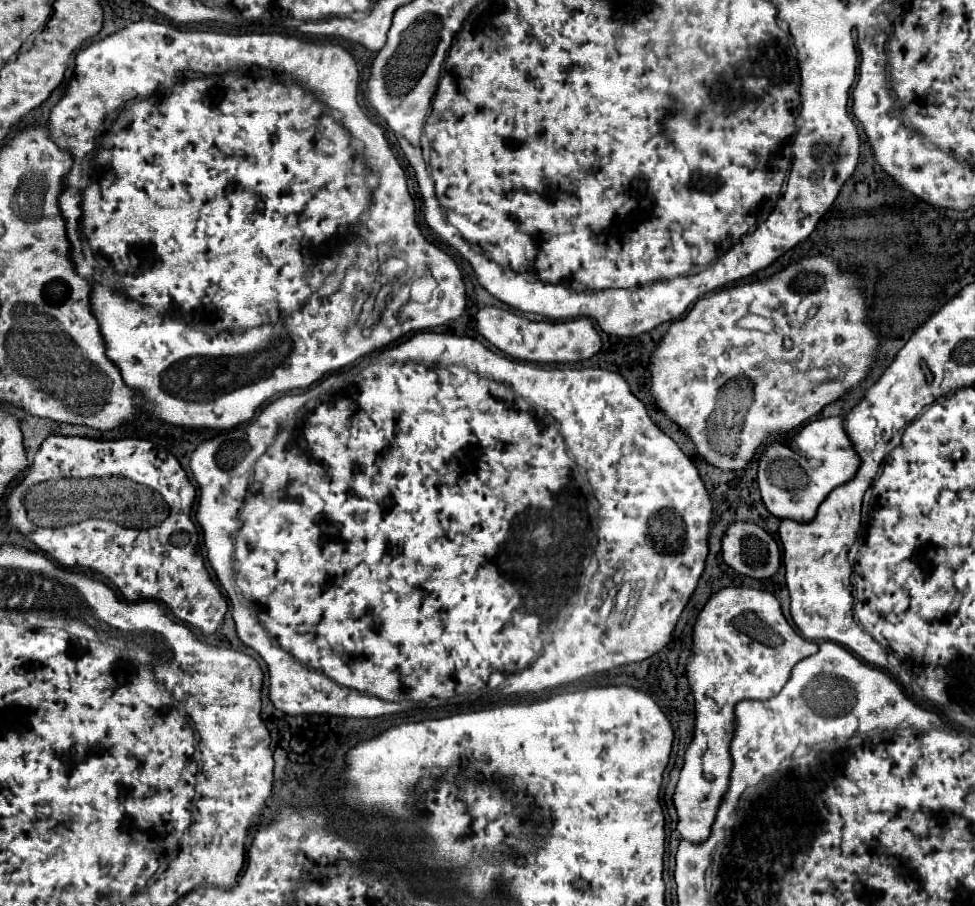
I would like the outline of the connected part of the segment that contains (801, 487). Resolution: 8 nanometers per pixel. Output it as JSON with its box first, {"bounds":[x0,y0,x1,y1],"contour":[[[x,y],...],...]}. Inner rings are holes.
{"bounds":[757,417,859,523],"contour":[[[827,417],[807,423],[787,441],[773,441],[767,445],[759,455],[757,483],[769,513],[779,519],[793,519],[801,523],[809,521],[823,499],[857,473],[859,459],[847,439],[843,419]]]}

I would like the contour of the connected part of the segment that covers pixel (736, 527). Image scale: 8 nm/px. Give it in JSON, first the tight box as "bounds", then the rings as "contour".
{"bounds":[723,523,781,579],"contour":[[[731,523],[723,539],[723,561],[751,579],[769,579],[781,565],[775,539],[755,523]]]}

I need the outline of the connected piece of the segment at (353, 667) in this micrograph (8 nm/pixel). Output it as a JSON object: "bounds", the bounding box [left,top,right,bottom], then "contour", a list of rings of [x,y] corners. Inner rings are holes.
{"bounds":[191,331,713,719],"contour":[[[425,331],[425,333],[415,333],[411,339],[403,341],[401,345],[397,345],[397,347],[393,347],[393,349],[387,349],[387,351],[381,351],[381,353],[375,353],[375,355],[371,355],[371,357],[359,361],[355,367],[349,367],[349,369],[341,371],[339,375],[333,375],[333,377],[329,377],[329,379],[317,383],[313,389],[307,391],[307,395],[309,395],[309,403],[305,403],[305,407],[297,407],[297,394],[283,395],[283,397],[275,399],[273,403],[269,403],[269,405],[261,411],[261,415],[259,415],[255,421],[251,421],[251,423],[247,423],[247,425],[243,425],[243,427],[237,427],[237,429],[233,429],[231,433],[223,433],[223,435],[217,435],[217,437],[209,439],[209,441],[203,441],[203,443],[195,449],[195,453],[191,455],[191,471],[193,471],[193,477],[195,477],[197,485],[199,485],[196,520],[198,524],[201,525],[201,529],[203,529],[203,539],[205,539],[205,547],[207,547],[207,559],[209,559],[209,563],[213,565],[219,583],[221,583],[223,587],[229,587],[226,588],[225,593],[227,594],[228,600],[231,602],[231,610],[233,612],[233,619],[235,619],[235,625],[237,625],[237,635],[239,635],[239,639],[241,639],[247,647],[255,649],[255,651],[263,657],[263,661],[267,663],[267,667],[269,667],[269,683],[271,683],[271,685],[269,685],[269,699],[273,701],[273,705],[275,705],[279,711],[283,711],[283,713],[287,713],[287,715],[311,715],[311,713],[323,715],[323,713],[325,713],[325,715],[337,715],[337,717],[355,719],[378,718],[384,715],[406,711],[405,702],[396,703],[388,701],[403,701],[403,699],[411,699],[411,701],[427,701],[427,699],[431,699],[431,697],[443,697],[443,699],[447,699],[447,697],[455,697],[455,695],[463,695],[463,693],[471,693],[471,691],[485,689],[485,687],[487,687],[485,679],[489,679],[493,673],[503,673],[503,675],[505,675],[505,669],[511,667],[511,665],[513,665],[517,671],[519,671],[519,669],[523,669],[523,671],[517,673],[517,675],[511,675],[511,677],[505,681],[505,688],[502,689],[503,694],[535,693],[535,691],[553,689],[553,687],[559,687],[559,685],[565,685],[565,683],[573,683],[573,681],[577,681],[577,679],[581,679],[581,677],[585,677],[585,675],[603,673],[603,671],[609,671],[609,669],[613,669],[613,667],[619,667],[619,665],[625,665],[625,663],[631,663],[631,661],[643,661],[643,659],[655,655],[657,651],[661,651],[661,649],[671,641],[671,633],[673,633],[673,629],[675,629],[675,623],[677,623],[681,611],[685,609],[685,605],[687,605],[691,593],[693,593],[695,587],[697,587],[697,581],[699,581],[699,577],[701,577],[701,573],[703,573],[703,569],[705,569],[705,557],[707,557],[707,553],[709,553],[707,539],[709,539],[709,525],[711,525],[711,517],[713,517],[713,503],[711,503],[711,499],[709,499],[709,495],[707,495],[707,491],[705,491],[705,485],[703,485],[703,481],[701,481],[701,477],[699,477],[699,473],[697,473],[697,467],[695,467],[695,465],[691,463],[691,459],[689,459],[689,457],[677,447],[677,443],[675,443],[673,439],[669,439],[669,437],[667,437],[667,435],[665,435],[665,433],[663,433],[663,431],[661,431],[661,429],[649,419],[645,405],[643,405],[643,403],[641,403],[641,401],[629,391],[629,385],[627,385],[625,379],[621,379],[621,375],[611,373],[611,371],[605,371],[605,369],[593,369],[593,367],[587,367],[587,369],[569,369],[569,367],[543,369],[541,365],[533,365],[533,363],[527,363],[527,361],[524,362],[510,359],[511,357],[507,357],[507,355],[493,353],[493,351],[491,351],[489,347],[485,347],[481,341],[471,339],[471,337],[457,337],[457,335],[449,335],[449,333],[429,333],[429,331]],[[525,401],[533,403],[535,407],[545,407],[545,409],[547,409],[557,421],[555,421],[551,415],[546,413],[545,410],[541,413],[540,409],[535,409],[533,405],[529,405],[529,403],[525,403]],[[289,419],[291,419],[291,421],[279,431],[282,425]],[[572,476],[581,491],[584,491],[584,488],[592,488],[592,495],[590,496],[594,498],[587,498],[590,496],[585,495],[587,500],[587,511],[585,511],[585,513],[571,513],[571,509],[575,509],[575,505],[579,505],[579,503],[575,503],[575,501],[579,501],[579,499],[575,499],[575,497],[567,497],[567,485],[571,483],[570,477]],[[239,507],[241,507],[241,515],[239,515],[239,519],[241,519],[241,531],[239,531],[239,535],[237,535],[237,511],[239,511]],[[513,521],[527,521],[527,525],[525,525],[525,533],[527,533],[525,539],[527,539],[527,541],[517,543],[517,537],[513,537]],[[541,523],[545,523],[545,525],[547,525],[547,523],[553,523],[553,541],[541,541],[539,537],[533,537],[533,535],[537,535],[537,533],[533,533],[535,527],[541,525]],[[233,543],[235,543],[235,579],[233,579]],[[617,571],[623,573],[623,579],[621,579],[621,577],[609,579],[609,577],[613,577]],[[545,597],[559,597],[558,631],[553,633],[553,639],[551,639],[551,643],[547,643],[547,645],[545,645],[545,631],[547,631],[547,625],[549,625],[549,615],[547,615],[547,603],[545,603]]]}

